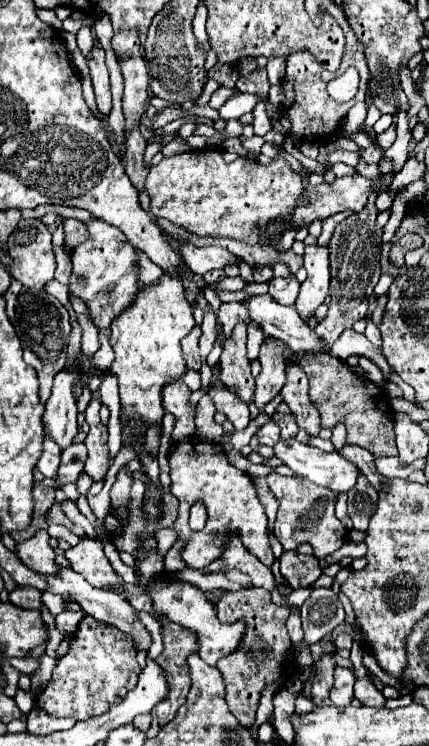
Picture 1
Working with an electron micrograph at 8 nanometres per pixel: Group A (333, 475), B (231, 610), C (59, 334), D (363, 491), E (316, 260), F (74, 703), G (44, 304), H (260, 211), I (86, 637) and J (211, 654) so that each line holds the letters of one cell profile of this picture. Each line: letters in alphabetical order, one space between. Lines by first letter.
A
B
C G
D
E
F I
H
J

